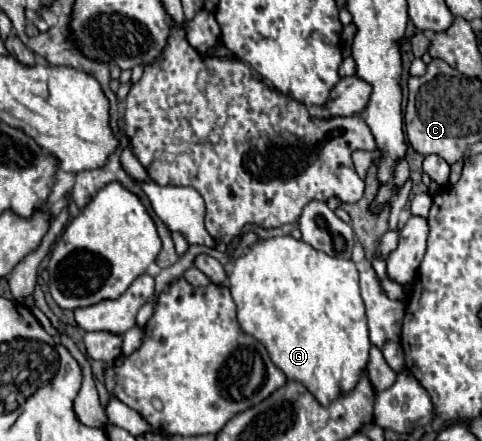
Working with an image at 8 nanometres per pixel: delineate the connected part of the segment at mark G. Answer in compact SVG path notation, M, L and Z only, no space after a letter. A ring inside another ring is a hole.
M276 236L266 242L254 242L244 256L234 262L228 276L232 300L238 308L238 322L244 332L254 336L272 356L272 362L290 380L300 380L320 404L330 404L340 392L350 392L368 362L366 308L360 296L358 270L352 260L332 258L310 244L292 236Z

